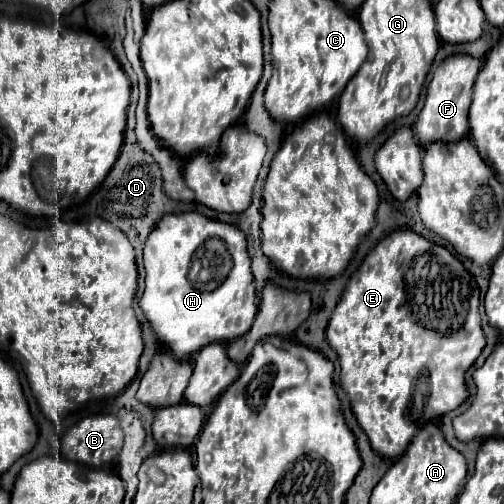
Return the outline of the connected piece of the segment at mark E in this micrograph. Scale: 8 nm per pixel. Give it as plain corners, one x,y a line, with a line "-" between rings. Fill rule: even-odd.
409,228
393,230
377,242
349,278
331,314
327,342
339,354
341,386
373,450
385,454
385,458
399,458
425,422
455,410
467,398
465,372
485,346
479,314
479,286
445,246
437,246

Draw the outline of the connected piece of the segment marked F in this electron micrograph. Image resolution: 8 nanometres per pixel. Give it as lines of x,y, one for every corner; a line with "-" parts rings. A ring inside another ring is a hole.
451,54
435,70
429,86
423,110
417,116
415,134
421,144
429,142
453,142
467,136
469,132
469,104
471,104
471,86
481,68
481,60
469,54

